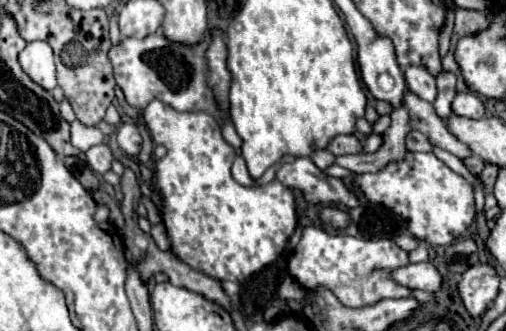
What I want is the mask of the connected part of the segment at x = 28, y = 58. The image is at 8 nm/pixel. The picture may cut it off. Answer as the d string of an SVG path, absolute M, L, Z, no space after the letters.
M32 41L26 49L18 55L22 69L46 91L52 91L56 83L56 67L54 67L54 53L46 41Z

